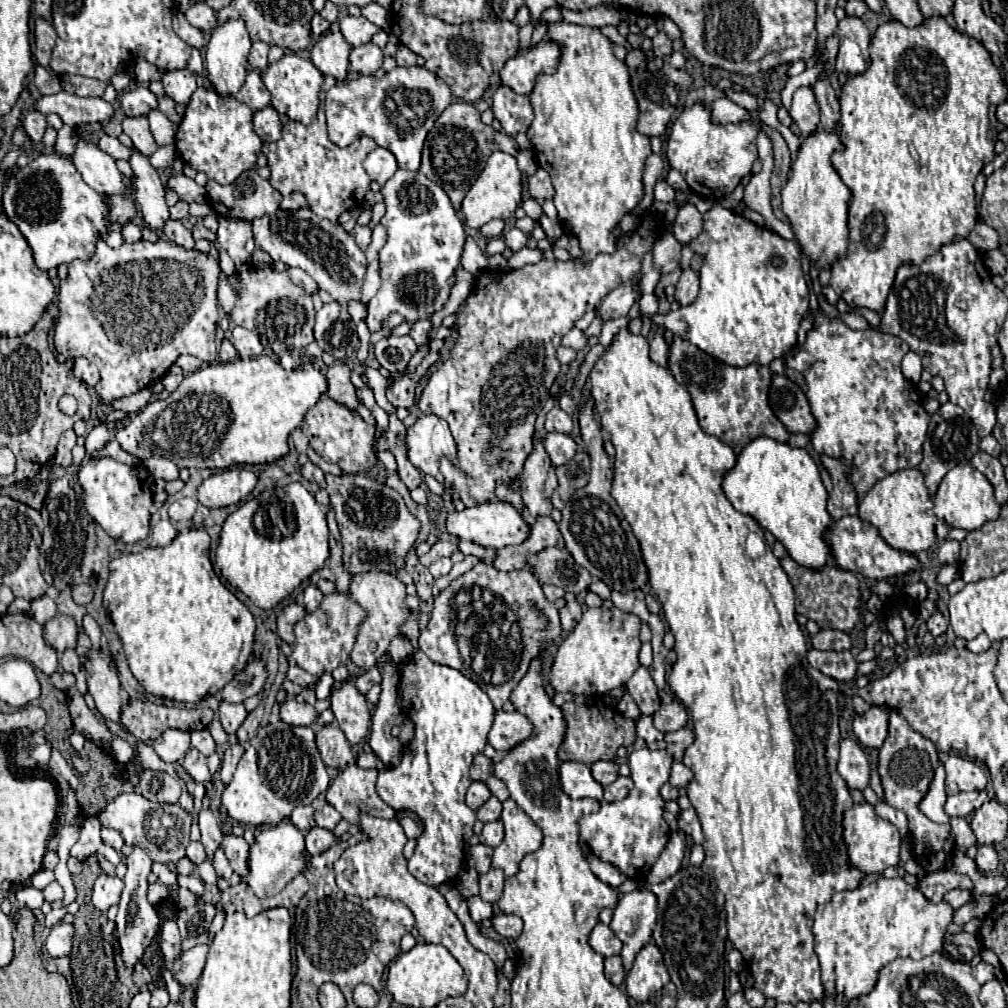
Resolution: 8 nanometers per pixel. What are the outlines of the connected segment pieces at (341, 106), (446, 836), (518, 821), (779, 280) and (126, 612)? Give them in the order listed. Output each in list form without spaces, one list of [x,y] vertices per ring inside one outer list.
[[[394,68],[382,78],[360,76],[348,84],[336,84],[326,92],[326,118],[330,140],[344,148],[360,136],[372,138],[378,146],[390,150],[402,170],[420,168],[420,152],[426,134],[436,118],[452,102],[448,84],[426,68]]]
[[[410,610],[400,628],[400,634],[414,646],[412,658],[402,664],[400,690],[402,710],[416,724],[416,734],[404,748],[400,766],[380,770],[376,790],[394,810],[414,810],[422,818],[424,832],[418,838],[414,856],[408,860],[408,870],[420,882],[440,886],[458,876],[470,848],[468,840],[472,836],[476,812],[464,802],[466,790],[472,784],[468,770],[474,756],[486,746],[486,736],[492,728],[496,710],[478,684],[450,666],[434,664],[418,648],[418,636],[422,626],[426,626],[426,618],[426,612]]]
[[[512,798],[504,800],[502,806],[502,822],[506,828],[506,836],[502,844],[494,848],[492,866],[502,868],[504,874],[510,878],[518,874],[522,858],[540,848],[542,832]]]
[[[714,204],[704,214],[704,230],[688,246],[702,256],[700,268],[700,296],[694,304],[682,306],[676,312],[652,314],[650,320],[670,330],[672,334],[692,342],[706,354],[730,366],[746,366],[752,362],[768,366],[774,358],[784,356],[798,342],[798,328],[808,312],[808,284],[802,272],[802,252],[796,240],[784,240],[776,232],[756,226],[732,210]]]
[[[202,528],[180,532],[170,546],[144,548],[138,554],[124,554],[110,562],[110,578],[104,588],[104,606],[114,622],[126,660],[134,678],[146,692],[174,702],[196,704],[208,694],[222,690],[238,674],[254,644],[254,616],[220,582],[210,562],[210,536]]]

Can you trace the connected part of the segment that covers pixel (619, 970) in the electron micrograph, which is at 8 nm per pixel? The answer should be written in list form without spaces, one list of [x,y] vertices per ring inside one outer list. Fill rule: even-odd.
[[[610,956],[610,958],[604,960],[604,974],[606,974],[606,978],[614,986],[620,986],[622,984],[622,980],[624,980],[624,968],[622,968],[620,956]]]

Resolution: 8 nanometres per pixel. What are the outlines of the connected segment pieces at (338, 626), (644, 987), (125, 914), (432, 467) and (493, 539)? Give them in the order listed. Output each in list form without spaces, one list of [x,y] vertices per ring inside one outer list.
[[[338,592],[324,596],[320,608],[312,614],[306,614],[306,618],[298,622],[294,628],[296,632],[296,644],[292,652],[294,662],[314,676],[322,676],[324,672],[332,672],[340,664],[346,664],[352,652],[352,646],[356,642],[358,626],[364,620],[364,616],[366,612],[356,602],[352,602],[350,596],[338,594]]]
[[[654,942],[646,944],[638,952],[632,970],[626,974],[628,996],[634,1002],[648,1002],[668,982],[670,982],[670,974],[664,966],[662,952]]]
[[[132,846],[132,852],[126,856],[126,876],[124,876],[124,890],[122,890],[122,900],[118,904],[118,914],[116,914],[116,934],[118,934],[118,944],[120,944],[120,958],[124,962],[126,968],[134,968],[136,964],[142,962],[144,950],[150,946],[150,942],[154,940],[154,936],[160,930],[160,918],[158,912],[154,910],[154,906],[146,900],[146,888],[148,888],[148,880],[146,876],[152,872],[152,860],[148,858],[148,854],[138,848]]]
[[[430,414],[420,416],[412,428],[408,428],[406,448],[410,462],[424,474],[434,476],[440,484],[444,484],[444,476],[440,474],[442,456],[452,459],[458,464],[458,446],[450,433],[446,420]]]
[[[490,500],[486,504],[476,504],[462,512],[450,512],[446,516],[446,530],[460,540],[468,540],[494,550],[510,544],[522,544],[528,538],[528,522],[524,520],[524,516],[518,514],[512,504],[502,500]]]

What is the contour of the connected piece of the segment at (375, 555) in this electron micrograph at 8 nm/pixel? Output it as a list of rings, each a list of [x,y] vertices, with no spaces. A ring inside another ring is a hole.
[[[326,474],[326,490],[330,494],[330,504],[342,534],[344,564],[348,572],[356,574],[368,570],[386,570],[396,574],[398,568],[404,568],[406,552],[416,542],[420,522],[408,512],[402,496],[396,490],[362,474]]]

